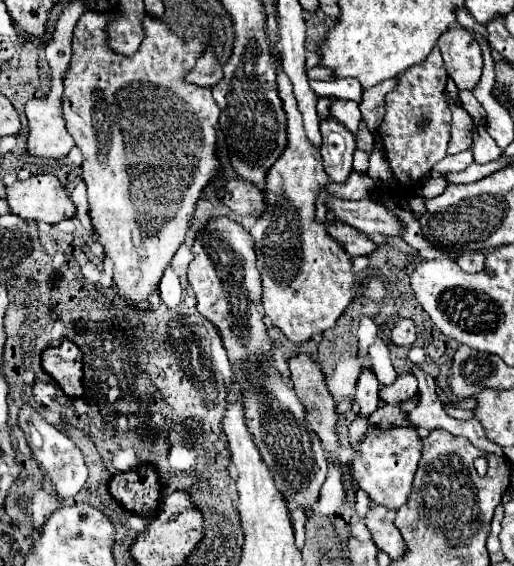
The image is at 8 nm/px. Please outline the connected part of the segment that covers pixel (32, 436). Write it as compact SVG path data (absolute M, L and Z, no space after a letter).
M30 404L22 406L18 424L26 434L28 446L32 450L36 462L52 476L52 482L56 484L56 494L70 494L70 492L82 490L82 486L86 484L86 478L88 478L88 470L82 460L82 452L74 446L74 442L64 432L60 432L56 426L52 426L48 420L44 420Z

